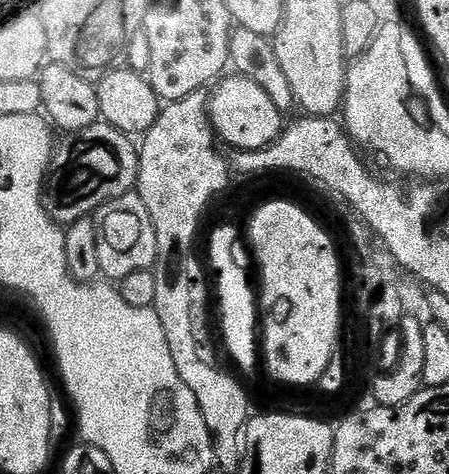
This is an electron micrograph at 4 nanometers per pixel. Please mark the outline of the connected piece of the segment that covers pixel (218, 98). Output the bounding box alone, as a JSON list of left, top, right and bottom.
[206,76,286,151]

